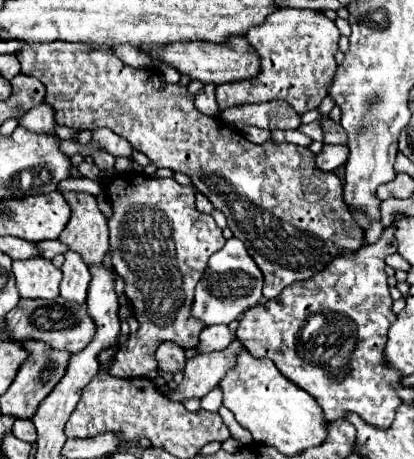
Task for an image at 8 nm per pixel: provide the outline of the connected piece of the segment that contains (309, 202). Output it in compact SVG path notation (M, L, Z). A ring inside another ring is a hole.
M50 41L50 43L32 43L32 45L26 45L22 47L18 53L16 53L20 65L22 65L22 71L24 75L32 75L36 79L40 79L44 85L46 85L46 103L56 111L56 121L58 125L66 125L66 127L76 127L76 129L88 129L88 131L94 131L98 127L106 127L110 131L114 131L116 135L124 137L134 149L142 151L156 167L168 167L172 171L180 171L180 173L186 173L194 187L204 193L214 209L220 209L226 219L228 219L228 227L232 229L232 233L244 241L248 245L248 253L252 255L252 259L256 261L256 265L262 269L264 273L264 297L266 299L274 299L280 295L280 291L288 285L292 285L294 281L300 281L300 279L308 279L312 277L314 273L322 271L330 261L332 257L336 257L336 253L340 253L340 249L350 249L350 251L356 251L362 247L362 241L364 241L364 231L362 229L356 229L354 221L352 221L352 215L348 211L348 205L344 203L344 197L342 197L342 183L340 179L334 175L334 173L324 173L320 169L316 169L314 165L314 153L308 149L308 147L300 147L300 145L292 145L292 143L284 143L284 145L276 145L272 141L266 141L262 145L256 145L256 143L250 143L242 133L238 133L238 129L232 129L230 125L224 125L220 119L216 117L208 117L204 113L200 113L196 107L194 107L194 97L186 91L186 87L180 87L180 85L168 85L164 83L158 74L154 70L150 69L134 69L124 65L120 59L116 59L112 55L112 51L108 47L102 47L102 49L92 49L88 51L86 45L82 43L66 43L66 41Z

